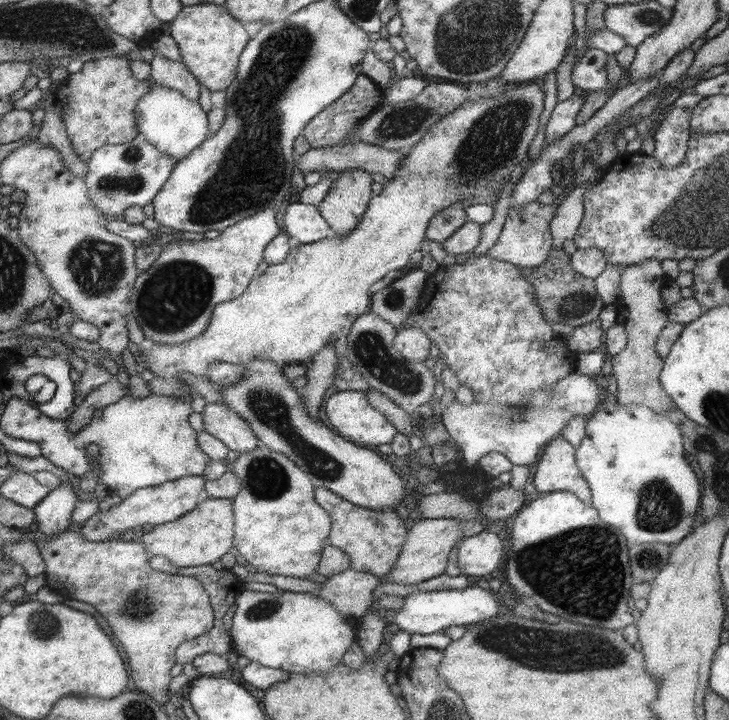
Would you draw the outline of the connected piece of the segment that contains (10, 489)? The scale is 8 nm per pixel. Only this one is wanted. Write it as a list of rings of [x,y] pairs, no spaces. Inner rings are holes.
[[[20,472],[1,486],[5,498],[14,500],[25,508],[36,509],[50,497],[51,487],[42,484],[34,475]]]

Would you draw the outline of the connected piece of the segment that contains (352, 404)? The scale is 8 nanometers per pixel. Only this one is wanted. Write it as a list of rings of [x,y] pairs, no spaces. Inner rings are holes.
[[[338,391],[328,398],[326,414],[338,434],[343,438],[350,438],[350,442],[358,445],[372,445],[375,448],[383,444],[390,445],[396,436],[393,423],[369,402],[365,391]]]

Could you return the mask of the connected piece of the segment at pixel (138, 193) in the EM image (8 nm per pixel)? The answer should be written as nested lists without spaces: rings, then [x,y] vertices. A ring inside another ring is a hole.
[[[139,135],[126,144],[106,144],[94,150],[86,163],[86,182],[90,199],[109,218],[123,215],[130,207],[150,204],[170,177],[177,164],[176,159],[166,155],[150,141]]]

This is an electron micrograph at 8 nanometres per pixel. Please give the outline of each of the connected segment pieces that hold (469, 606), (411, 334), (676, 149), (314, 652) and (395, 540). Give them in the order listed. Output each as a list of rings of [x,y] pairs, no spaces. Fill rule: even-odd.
[[[477,585],[464,590],[418,591],[404,597],[404,605],[399,609],[394,623],[402,632],[408,634],[434,634],[449,626],[472,626],[498,615],[500,603],[492,592]]]
[[[418,327],[398,328],[394,339],[396,350],[409,361],[424,363],[430,354],[430,339]]]
[[[694,94],[678,97],[671,104],[664,119],[655,126],[657,131],[653,136],[655,139],[653,156],[662,168],[676,168],[684,160],[692,135],[690,113],[704,99],[706,98]]]
[[[243,590],[238,595],[236,611],[233,615],[232,638],[239,656],[249,658],[251,662],[260,663],[268,668],[282,669],[289,673],[328,673],[340,665],[350,645],[357,641],[354,619],[342,616],[328,600],[322,600],[310,593],[278,591],[266,593]]]
[[[316,489],[316,502],[324,508],[333,519],[333,528],[330,529],[329,544],[340,548],[350,558],[349,569],[357,572],[366,572],[385,579],[398,559],[398,555],[405,548],[406,524],[395,510],[371,510],[350,503],[340,495],[325,489]]]

